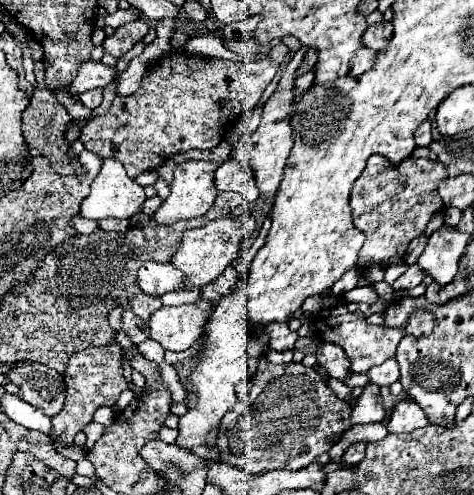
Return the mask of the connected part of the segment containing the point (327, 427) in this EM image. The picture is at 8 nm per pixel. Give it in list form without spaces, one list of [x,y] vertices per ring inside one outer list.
[[[263,358],[257,366],[257,372],[241,382],[235,392],[237,402],[233,410],[223,416],[217,428],[215,448],[219,450],[219,460],[223,464],[243,468],[249,474],[269,470],[301,470],[309,466],[319,454],[329,452],[329,448],[341,440],[343,432],[351,428],[351,406],[333,394],[315,368],[307,368],[297,362],[271,364]]]

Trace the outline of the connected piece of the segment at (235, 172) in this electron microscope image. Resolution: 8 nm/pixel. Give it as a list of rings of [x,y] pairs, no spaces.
[[[227,160],[215,174],[217,190],[231,190],[247,196],[249,202],[259,198],[259,188],[255,184],[255,172],[247,168],[247,164],[239,164],[237,160]]]

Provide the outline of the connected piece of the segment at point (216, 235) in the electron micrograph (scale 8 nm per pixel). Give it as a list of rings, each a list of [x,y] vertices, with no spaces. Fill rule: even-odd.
[[[229,214],[209,222],[205,226],[183,232],[179,250],[175,252],[171,264],[187,274],[185,290],[203,288],[205,284],[215,280],[239,256],[239,244],[243,240],[243,236],[245,236],[245,232],[241,228],[241,222],[237,218],[233,218],[233,216],[229,216]]]

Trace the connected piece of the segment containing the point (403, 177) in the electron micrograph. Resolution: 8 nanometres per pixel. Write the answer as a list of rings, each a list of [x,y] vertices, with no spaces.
[[[373,154],[367,160],[367,166],[353,188],[353,222],[355,228],[367,236],[359,250],[359,268],[403,262],[409,242],[425,232],[427,222],[435,212],[443,210],[437,186],[447,176],[449,172],[443,164],[429,158],[407,158],[403,164],[391,164],[385,156]]]

